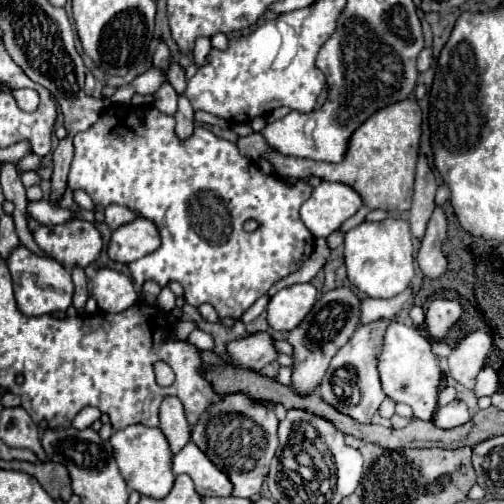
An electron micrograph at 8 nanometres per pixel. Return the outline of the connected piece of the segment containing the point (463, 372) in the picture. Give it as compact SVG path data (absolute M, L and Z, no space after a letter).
M471 332L451 350L449 370L451 376L463 384L465 388L475 388L475 376L479 368L485 364L487 352L491 350L491 336L487 332Z

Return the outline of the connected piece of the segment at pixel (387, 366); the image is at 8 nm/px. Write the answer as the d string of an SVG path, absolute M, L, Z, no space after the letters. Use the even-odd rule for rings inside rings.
M393 320L385 332L385 344L379 360L379 374L381 374L383 392L389 398L393 398L395 402L409 404L419 420L433 418L443 372L437 356L431 352L431 344L423 336L419 336L413 328Z

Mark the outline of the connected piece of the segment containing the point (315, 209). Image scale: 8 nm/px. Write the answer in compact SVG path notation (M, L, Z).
M323 180L301 206L301 220L313 236L327 238L347 218L351 218L361 204L361 196L351 186Z

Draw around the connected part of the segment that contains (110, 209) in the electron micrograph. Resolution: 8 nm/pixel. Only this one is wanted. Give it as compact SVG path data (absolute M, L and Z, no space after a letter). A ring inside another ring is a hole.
M107 206L105 208L105 222L111 230L127 224L127 222L133 222L137 218L137 214L125 206Z

